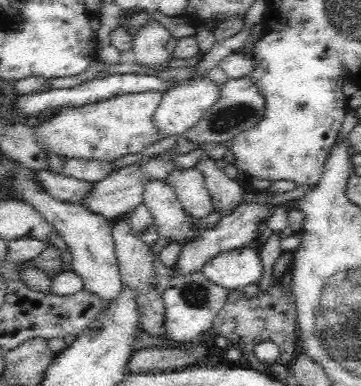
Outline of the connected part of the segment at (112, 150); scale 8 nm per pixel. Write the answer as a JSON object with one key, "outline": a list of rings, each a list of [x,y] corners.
{"outline":[[[158,90],[123,94],[79,107],[60,110],[55,118],[35,131],[37,145],[47,154],[85,160],[111,161],[127,154],[139,154],[163,138],[153,123],[153,114],[162,99]]]}

